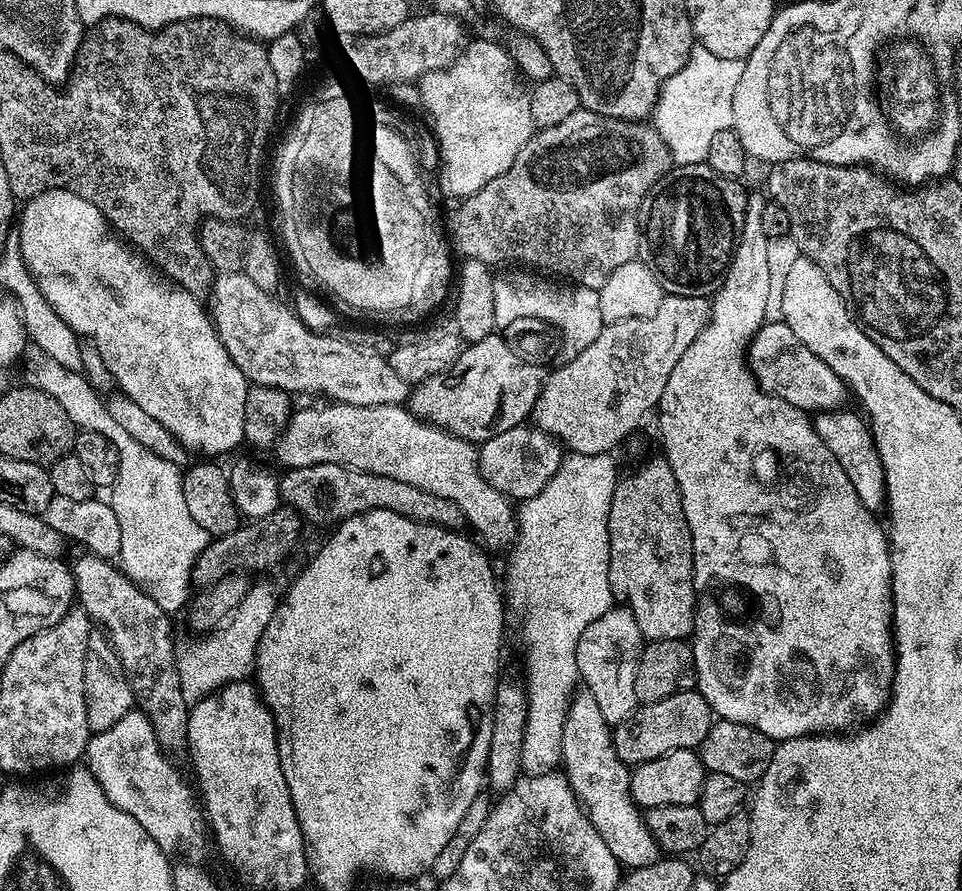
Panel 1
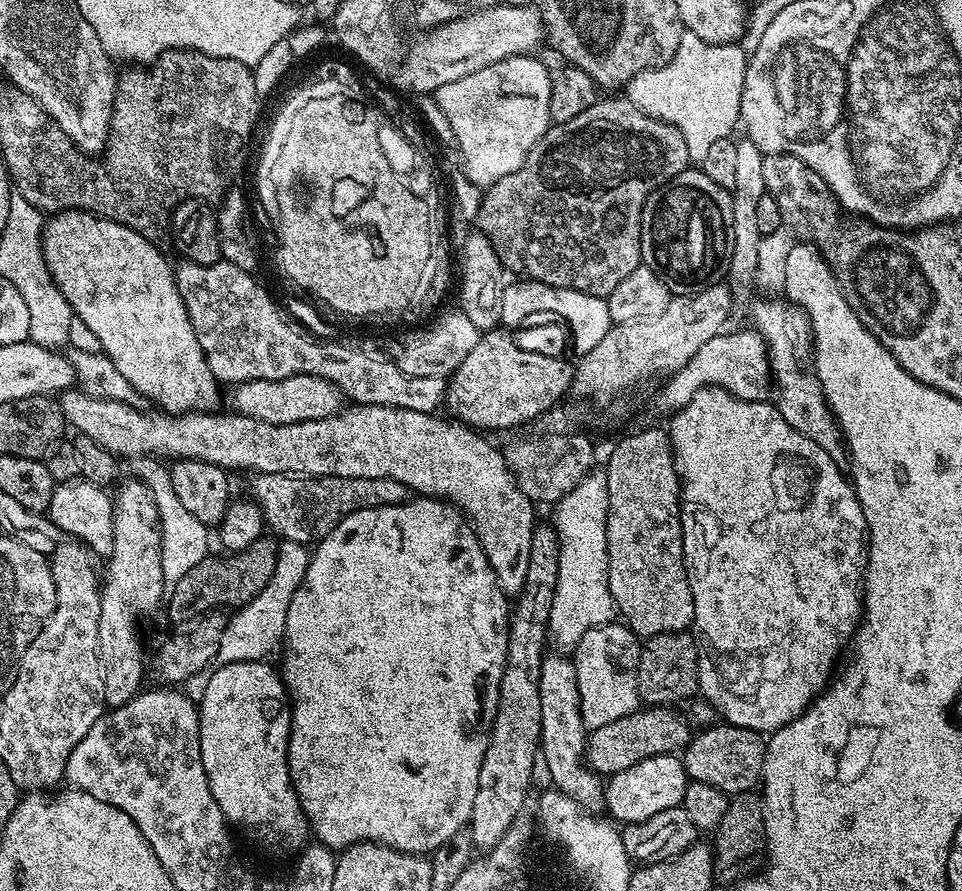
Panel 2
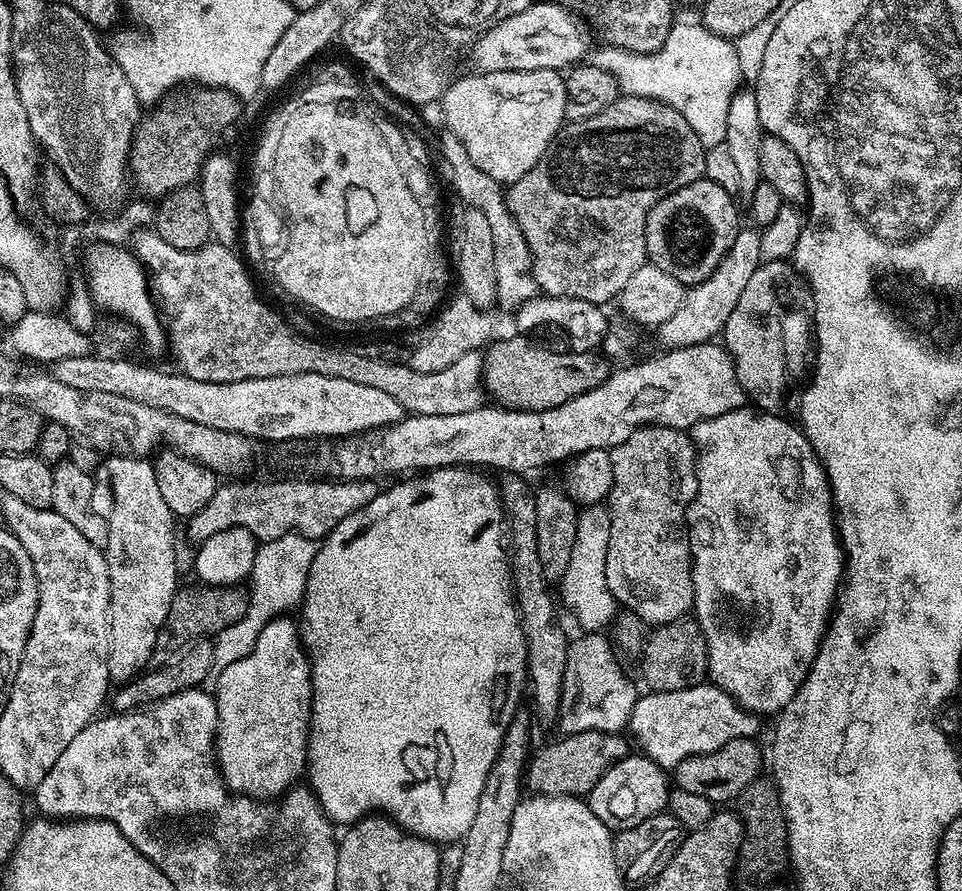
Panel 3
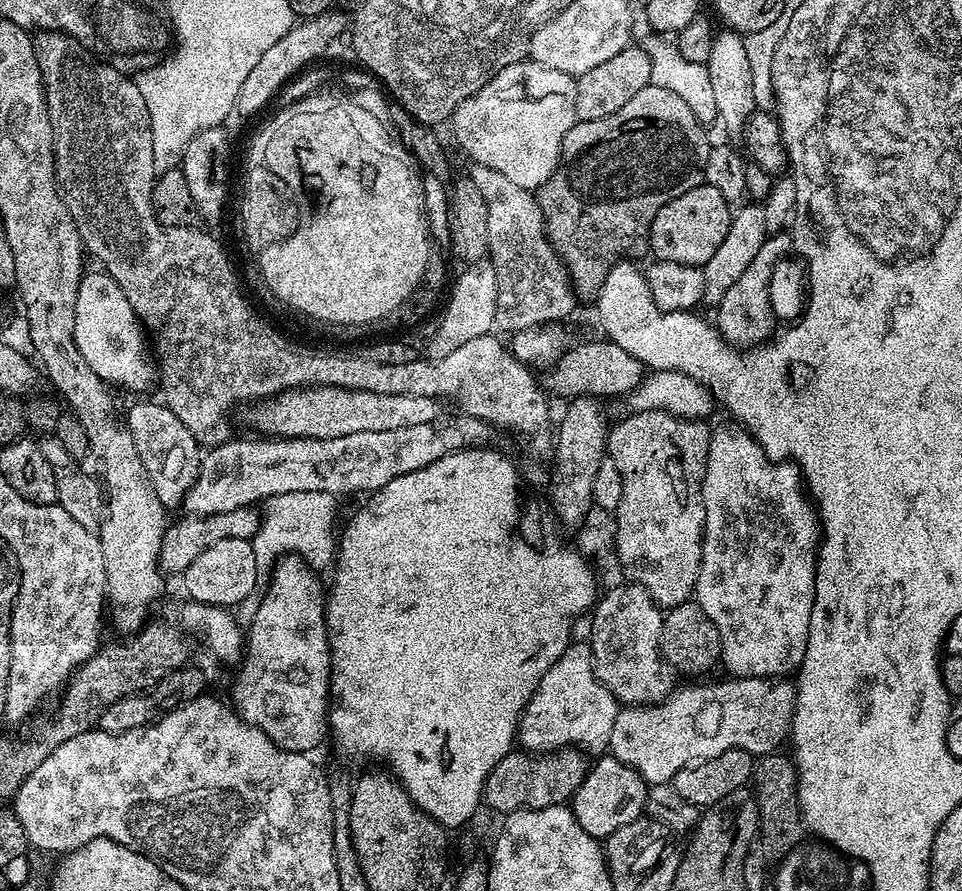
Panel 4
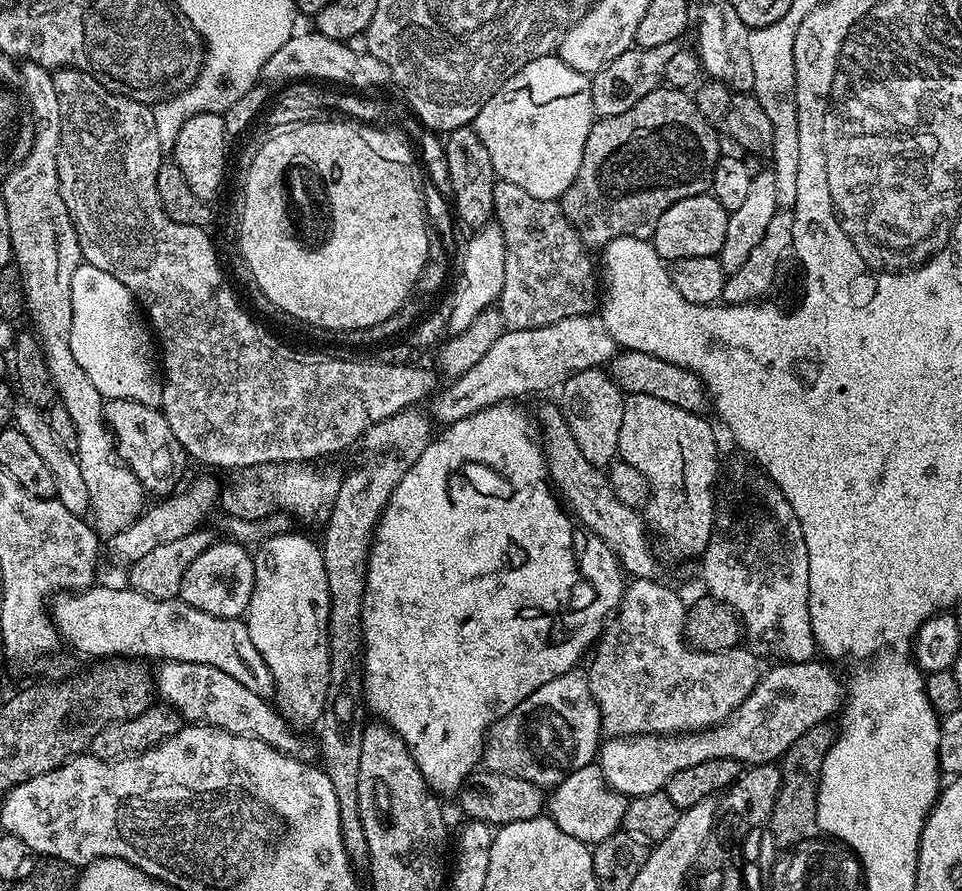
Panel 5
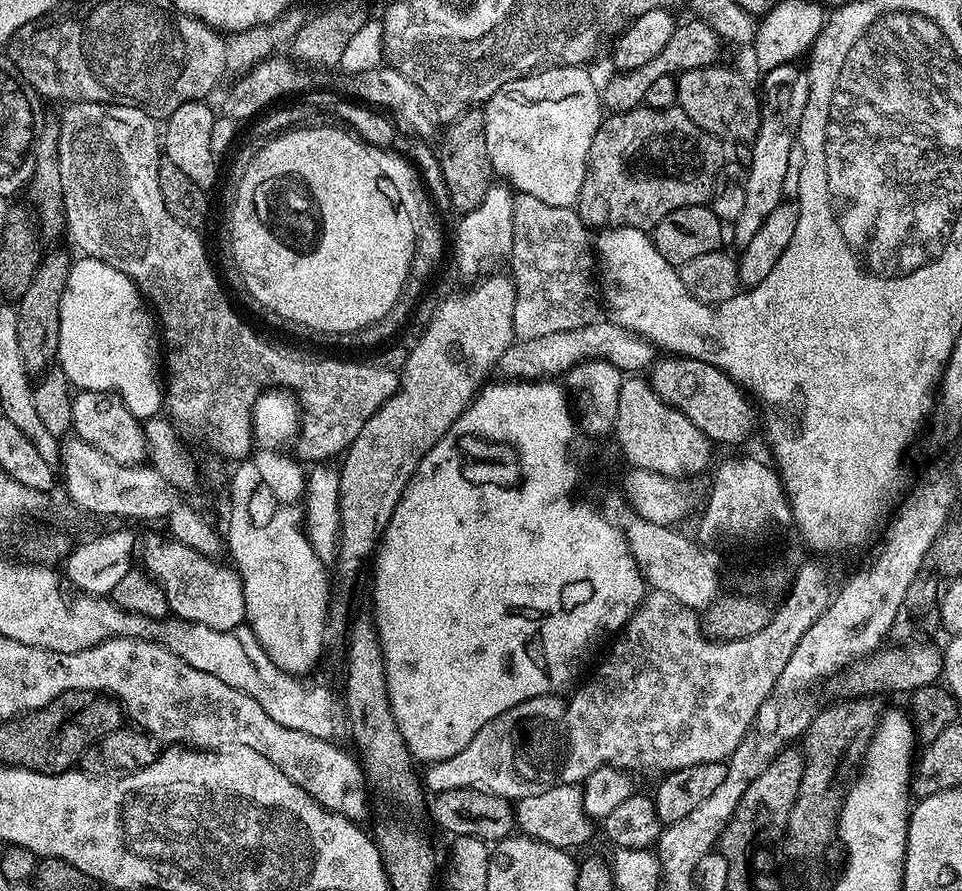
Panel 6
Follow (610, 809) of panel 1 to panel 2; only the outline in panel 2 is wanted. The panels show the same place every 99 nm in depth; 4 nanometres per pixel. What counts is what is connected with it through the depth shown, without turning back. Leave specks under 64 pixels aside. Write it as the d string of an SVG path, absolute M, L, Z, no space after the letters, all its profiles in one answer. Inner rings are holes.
M545 655L540 667L540 697L542 698L542 730L540 752L550 766L550 778L555 791L574 798L589 812L596 814L605 807L605 785L586 763L586 749L590 729L580 713L580 690L576 677L576 665L567 655Z

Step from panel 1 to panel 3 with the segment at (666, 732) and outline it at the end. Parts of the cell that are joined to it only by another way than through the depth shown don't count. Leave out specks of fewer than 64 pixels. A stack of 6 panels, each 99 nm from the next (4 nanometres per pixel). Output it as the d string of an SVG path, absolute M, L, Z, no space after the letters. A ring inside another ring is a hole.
M574 732L564 734L553 744L531 753L526 765L526 788L529 793L542 796L587 797L598 778L622 758L630 754L630 740L618 732Z

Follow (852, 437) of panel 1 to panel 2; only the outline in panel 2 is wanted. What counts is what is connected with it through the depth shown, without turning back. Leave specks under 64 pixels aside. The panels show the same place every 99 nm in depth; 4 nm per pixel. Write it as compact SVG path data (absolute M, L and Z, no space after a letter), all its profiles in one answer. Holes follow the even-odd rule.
M764 298L752 308L752 320L755 331L762 334L768 347L768 361L772 364L774 377L774 403L782 418L794 426L810 442L818 442L840 469L849 467L848 450L844 446L844 436L836 425L836 417L829 408L820 379L816 373L816 358L812 343L812 324L808 315L797 304L784 298Z

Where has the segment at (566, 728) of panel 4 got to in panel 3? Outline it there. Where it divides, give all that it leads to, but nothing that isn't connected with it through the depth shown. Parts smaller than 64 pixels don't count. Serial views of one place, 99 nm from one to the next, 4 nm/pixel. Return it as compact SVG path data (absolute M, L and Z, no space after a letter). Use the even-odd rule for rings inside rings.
M592 630L587 634L571 641L568 645L568 666L564 674L564 689L560 695L560 710L558 713L558 725L560 732L571 734L574 732L618 732L623 733L628 726L628 719L634 710L634 702L638 695L638 689L632 685L630 677L624 673L620 665L621 657L614 647L613 641L608 640L599 631Z

